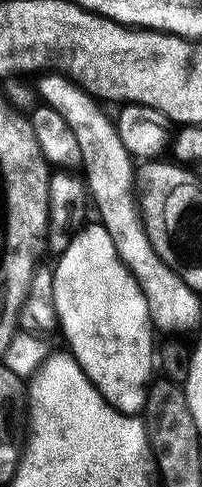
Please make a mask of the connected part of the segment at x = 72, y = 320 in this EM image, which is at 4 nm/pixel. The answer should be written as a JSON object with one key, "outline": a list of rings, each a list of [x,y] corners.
{"outline":[[[99,223],[92,224],[78,233],[74,232],[60,250],[61,258],[53,269],[53,289],[51,285],[55,321],[59,329],[61,325],[61,333],[69,344],[68,352],[101,398],[120,413],[137,415],[145,408],[147,390],[151,385],[149,376],[153,369],[155,373],[154,330],[149,320],[147,301],[142,296],[133,273],[127,271],[127,267],[119,259],[115,243],[111,243],[111,237],[107,235],[105,228]]]}

